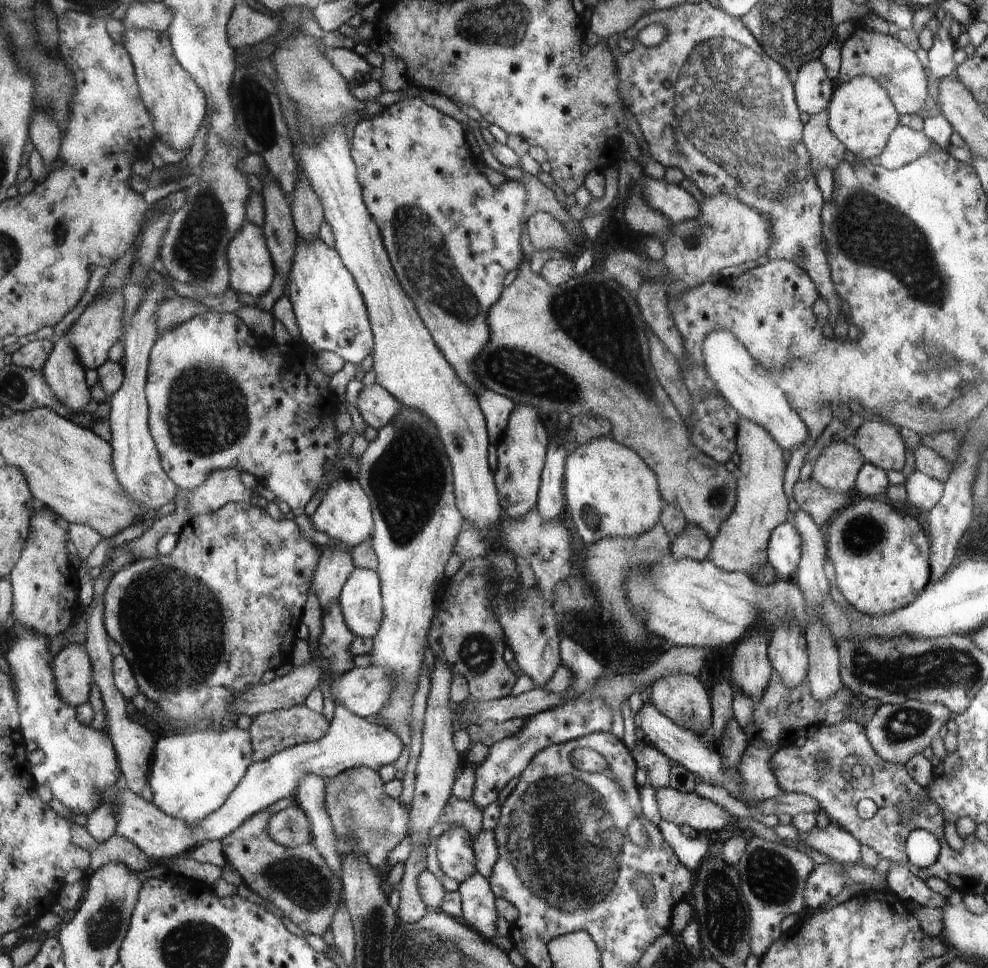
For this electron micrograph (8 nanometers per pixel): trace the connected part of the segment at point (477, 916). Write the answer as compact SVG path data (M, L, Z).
M474 873L466 882L459 885L461 896L461 918L471 924L475 931L510 952L513 944L509 937L496 935L496 920L499 916L495 907L495 896L489 880L480 873Z

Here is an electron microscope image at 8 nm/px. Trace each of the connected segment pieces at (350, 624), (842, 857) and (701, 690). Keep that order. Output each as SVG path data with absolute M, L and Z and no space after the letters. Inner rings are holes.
M356 567L343 584L338 600L345 625L352 634L374 639L380 632L384 616L382 581L379 579L379 573Z
M834 822L825 828L816 826L807 834L799 833L798 840L838 865L855 865L861 862L861 844L846 829Z
M672 673L654 681L652 684L651 703L674 722L682 725L698 736L706 736L711 732L711 724L714 722L714 710L711 708L711 699L708 691L702 686L698 677L686 673Z

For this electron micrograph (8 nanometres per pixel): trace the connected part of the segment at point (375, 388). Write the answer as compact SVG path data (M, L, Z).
M378 383L364 385L355 406L364 422L374 430L392 422L401 407L400 402Z

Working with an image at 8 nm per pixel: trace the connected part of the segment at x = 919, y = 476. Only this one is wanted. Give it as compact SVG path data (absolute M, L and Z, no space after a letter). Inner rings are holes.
M918 469L906 477L904 483L907 500L913 507L928 512L939 500L943 493L943 484L938 479L930 478Z

